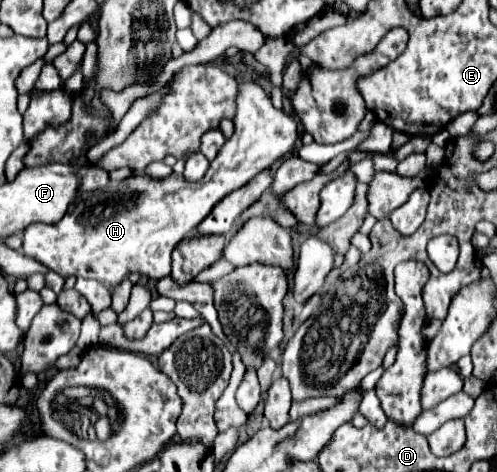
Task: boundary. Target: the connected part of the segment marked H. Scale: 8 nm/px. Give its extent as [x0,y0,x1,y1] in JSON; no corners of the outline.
[24,81,300,285]

